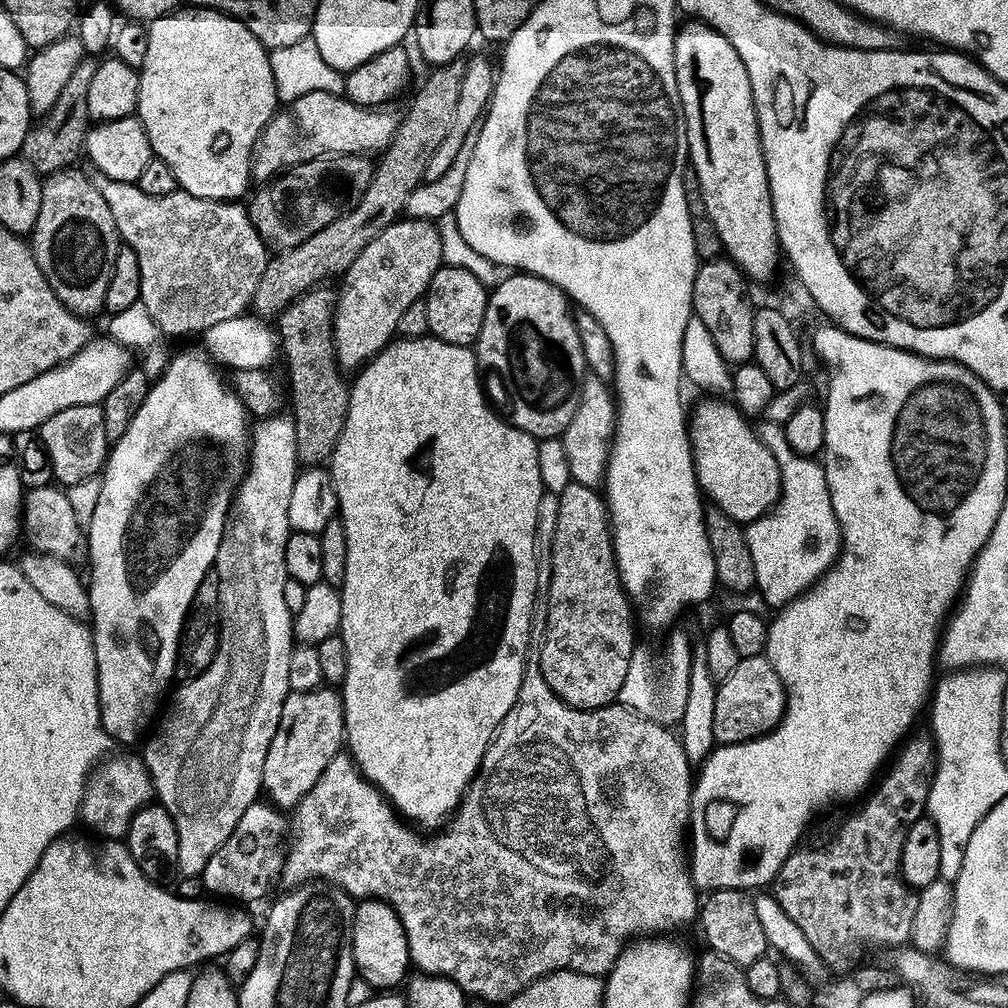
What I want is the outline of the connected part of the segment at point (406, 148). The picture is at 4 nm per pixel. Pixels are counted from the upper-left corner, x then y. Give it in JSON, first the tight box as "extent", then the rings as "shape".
{"extent":[252,60,465,320],"shape":[[[455,60],[431,69],[424,85],[416,92],[408,113],[402,116],[396,128],[396,136],[375,165],[372,181],[360,196],[358,206],[354,206],[337,218],[330,226],[315,232],[313,236],[301,239],[297,248],[287,249],[268,261],[262,279],[252,299],[253,313],[264,320],[277,317],[302,292],[328,282],[331,276],[343,277],[344,271],[362,254],[362,250],[386,226],[401,219],[410,194],[424,180],[426,162],[438,150],[438,142],[446,138],[454,118],[454,105],[458,103],[458,86],[462,82],[465,61]]]}

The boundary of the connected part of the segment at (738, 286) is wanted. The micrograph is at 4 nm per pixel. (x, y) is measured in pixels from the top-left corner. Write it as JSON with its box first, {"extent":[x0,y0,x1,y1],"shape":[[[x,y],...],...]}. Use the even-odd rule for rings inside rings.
{"extent":[692,258,754,366],"shape":[[[727,258],[705,260],[697,267],[692,287],[692,310],[706,326],[718,354],[728,366],[747,364],[754,357],[754,305],[748,301],[747,286],[740,267]]]}

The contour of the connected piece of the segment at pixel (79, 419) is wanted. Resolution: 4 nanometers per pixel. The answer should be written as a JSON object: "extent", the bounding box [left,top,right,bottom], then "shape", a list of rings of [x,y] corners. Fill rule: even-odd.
{"extent":[38,404,110,486],"shape":[[[87,404],[70,406],[70,410],[58,410],[54,418],[50,418],[38,429],[38,434],[46,446],[46,454],[50,454],[53,477],[61,485],[71,486],[93,479],[108,459],[110,438],[106,434],[104,409],[101,405]]]}

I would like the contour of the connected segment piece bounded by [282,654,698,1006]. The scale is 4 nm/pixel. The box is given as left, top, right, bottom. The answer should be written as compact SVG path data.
M529 654L524 663L524 677L518 690L518 698L514 706L510 706L500 729L489 742L480 769L476 771L476 777L460 799L460 807L443 825L442 830L429 835L432 836L429 840L423 840L419 836L421 833L409 827L396 809L384 799L384 793L364 779L351 755L337 754L326 766L326 770L322 770L318 782L310 786L310 790L291 813L290 828L293 833L296 831L296 837L292 840L292 849L289 847L286 852L282 880L285 880L288 886L327 880L328 883L343 888L353 898L386 901L402 922L408 939L408 955L411 963L420 967L417 969L421 973L445 976L447 980L454 981L469 997L477 996L478 999L489 1000L496 1006L503 1005L505 1000L516 996L530 982L562 968L591 976L607 977L630 938L640 938L645 934L668 934L671 933L668 932L671 928L680 928L691 920L693 923L698 916L698 892L690 883L690 876L685 868L686 833L690 828L694 768L688 763L677 733L667 732L648 719L652 718L633 712L619 702L608 704L605 708L595 708L593 712L570 707L566 702L559 700L554 690L550 690L546 678L542 678L539 655Z

